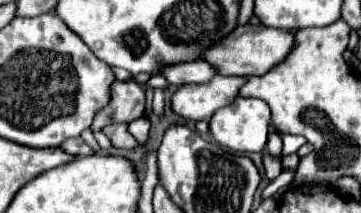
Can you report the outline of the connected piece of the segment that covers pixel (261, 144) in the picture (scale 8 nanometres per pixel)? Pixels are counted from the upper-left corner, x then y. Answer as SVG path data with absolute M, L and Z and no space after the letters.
M235 98L233 104L219 108L209 122L209 130L213 138L235 152L263 152L269 136L269 122L271 110L265 100L259 98Z

